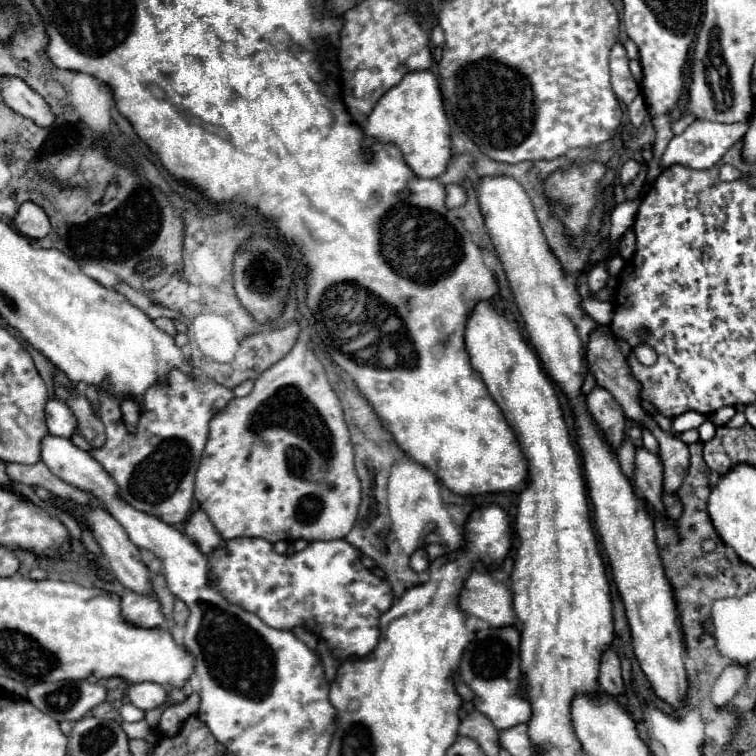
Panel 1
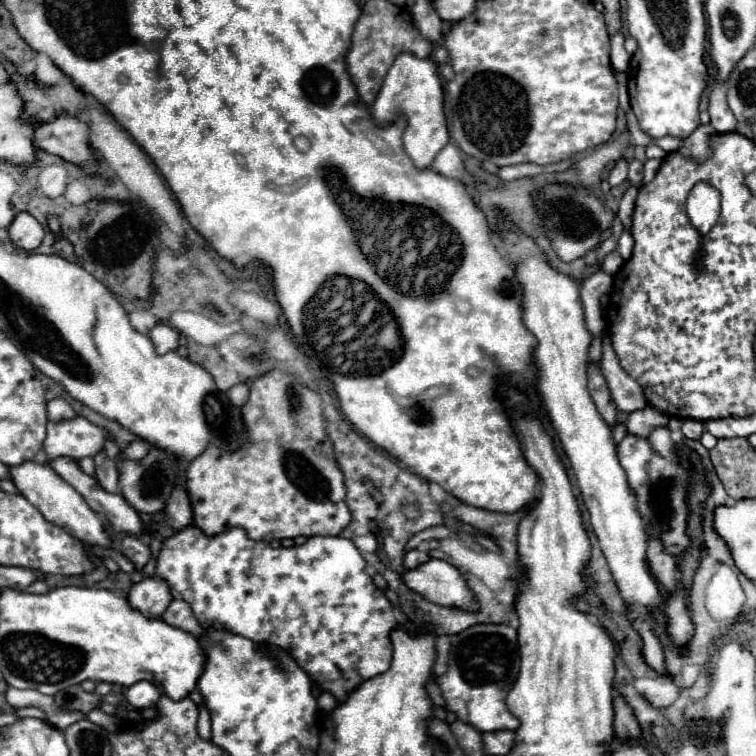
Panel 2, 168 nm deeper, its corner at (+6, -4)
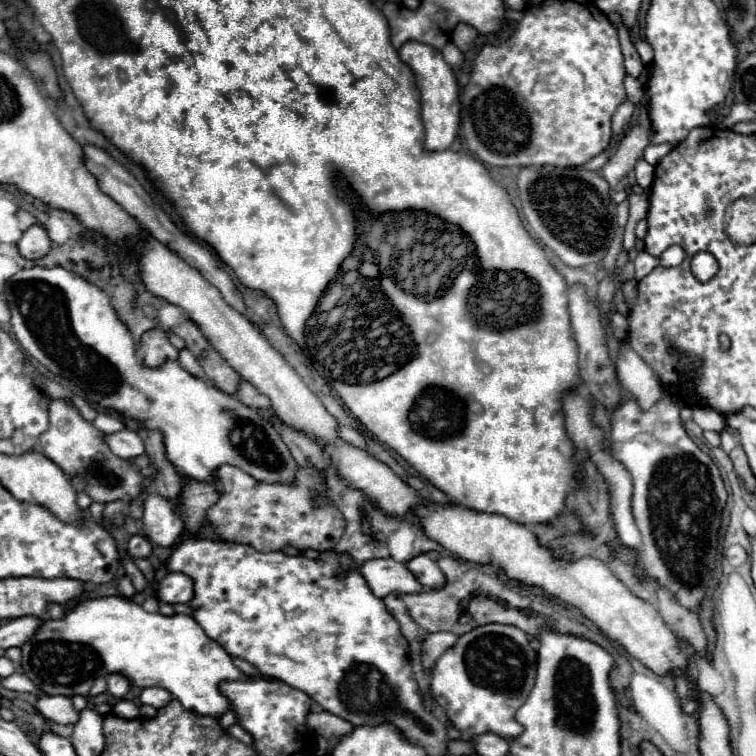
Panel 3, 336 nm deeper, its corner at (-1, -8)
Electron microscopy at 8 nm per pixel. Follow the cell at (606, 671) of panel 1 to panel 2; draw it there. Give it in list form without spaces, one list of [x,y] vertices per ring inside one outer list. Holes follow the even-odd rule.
[[[619,693],[613,697],[613,709],[615,709],[615,719],[613,719],[615,735],[619,739],[637,739],[641,735],[639,723],[633,715],[633,709]]]

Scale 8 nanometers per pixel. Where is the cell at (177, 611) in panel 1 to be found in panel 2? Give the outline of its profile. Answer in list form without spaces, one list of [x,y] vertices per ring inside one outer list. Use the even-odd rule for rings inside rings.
[[[173,599],[167,607],[167,611],[161,615],[161,619],[177,629],[191,633],[191,635],[203,635],[203,629],[199,625],[199,621],[195,619],[189,603],[185,603],[183,599]]]

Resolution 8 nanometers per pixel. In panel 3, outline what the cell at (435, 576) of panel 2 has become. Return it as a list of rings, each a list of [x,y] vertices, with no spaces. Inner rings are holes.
[[[370,559],[360,563],[356,569],[366,579],[368,587],[376,597],[420,591],[420,583],[416,581],[416,577],[406,569],[404,563],[398,563],[394,559]]]

